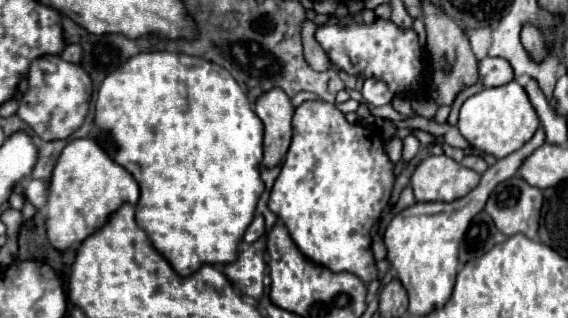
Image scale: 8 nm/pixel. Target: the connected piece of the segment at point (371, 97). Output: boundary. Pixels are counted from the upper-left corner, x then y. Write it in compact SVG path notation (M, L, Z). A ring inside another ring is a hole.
M367 78L365 80L361 94L363 94L365 102L371 104L371 106L385 106L385 104L389 104L393 100L393 94L385 86L385 82L375 80L375 78Z

